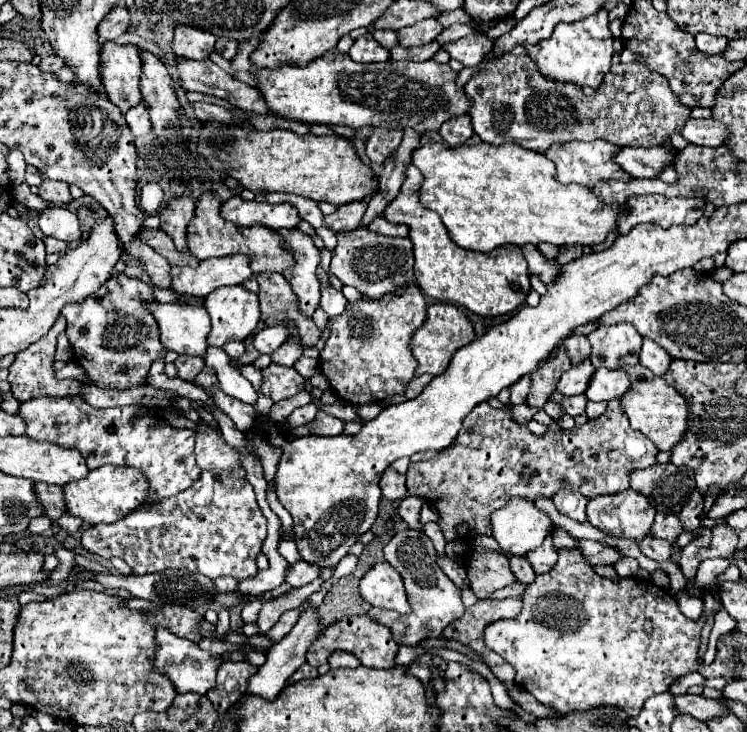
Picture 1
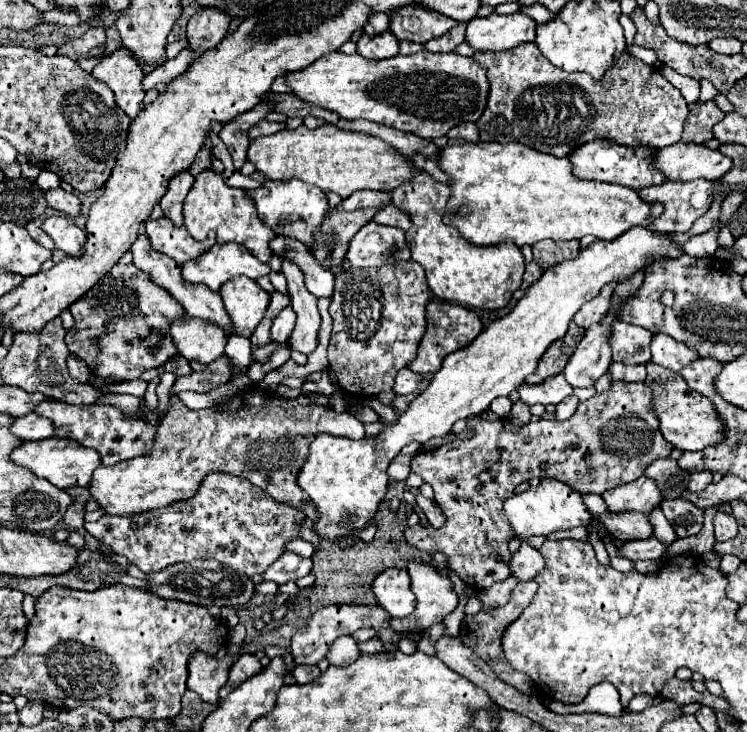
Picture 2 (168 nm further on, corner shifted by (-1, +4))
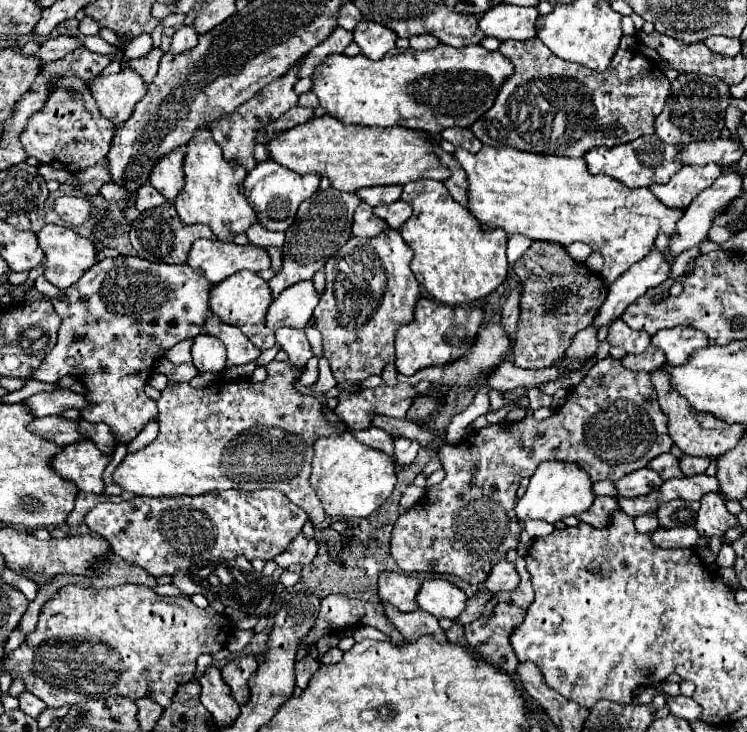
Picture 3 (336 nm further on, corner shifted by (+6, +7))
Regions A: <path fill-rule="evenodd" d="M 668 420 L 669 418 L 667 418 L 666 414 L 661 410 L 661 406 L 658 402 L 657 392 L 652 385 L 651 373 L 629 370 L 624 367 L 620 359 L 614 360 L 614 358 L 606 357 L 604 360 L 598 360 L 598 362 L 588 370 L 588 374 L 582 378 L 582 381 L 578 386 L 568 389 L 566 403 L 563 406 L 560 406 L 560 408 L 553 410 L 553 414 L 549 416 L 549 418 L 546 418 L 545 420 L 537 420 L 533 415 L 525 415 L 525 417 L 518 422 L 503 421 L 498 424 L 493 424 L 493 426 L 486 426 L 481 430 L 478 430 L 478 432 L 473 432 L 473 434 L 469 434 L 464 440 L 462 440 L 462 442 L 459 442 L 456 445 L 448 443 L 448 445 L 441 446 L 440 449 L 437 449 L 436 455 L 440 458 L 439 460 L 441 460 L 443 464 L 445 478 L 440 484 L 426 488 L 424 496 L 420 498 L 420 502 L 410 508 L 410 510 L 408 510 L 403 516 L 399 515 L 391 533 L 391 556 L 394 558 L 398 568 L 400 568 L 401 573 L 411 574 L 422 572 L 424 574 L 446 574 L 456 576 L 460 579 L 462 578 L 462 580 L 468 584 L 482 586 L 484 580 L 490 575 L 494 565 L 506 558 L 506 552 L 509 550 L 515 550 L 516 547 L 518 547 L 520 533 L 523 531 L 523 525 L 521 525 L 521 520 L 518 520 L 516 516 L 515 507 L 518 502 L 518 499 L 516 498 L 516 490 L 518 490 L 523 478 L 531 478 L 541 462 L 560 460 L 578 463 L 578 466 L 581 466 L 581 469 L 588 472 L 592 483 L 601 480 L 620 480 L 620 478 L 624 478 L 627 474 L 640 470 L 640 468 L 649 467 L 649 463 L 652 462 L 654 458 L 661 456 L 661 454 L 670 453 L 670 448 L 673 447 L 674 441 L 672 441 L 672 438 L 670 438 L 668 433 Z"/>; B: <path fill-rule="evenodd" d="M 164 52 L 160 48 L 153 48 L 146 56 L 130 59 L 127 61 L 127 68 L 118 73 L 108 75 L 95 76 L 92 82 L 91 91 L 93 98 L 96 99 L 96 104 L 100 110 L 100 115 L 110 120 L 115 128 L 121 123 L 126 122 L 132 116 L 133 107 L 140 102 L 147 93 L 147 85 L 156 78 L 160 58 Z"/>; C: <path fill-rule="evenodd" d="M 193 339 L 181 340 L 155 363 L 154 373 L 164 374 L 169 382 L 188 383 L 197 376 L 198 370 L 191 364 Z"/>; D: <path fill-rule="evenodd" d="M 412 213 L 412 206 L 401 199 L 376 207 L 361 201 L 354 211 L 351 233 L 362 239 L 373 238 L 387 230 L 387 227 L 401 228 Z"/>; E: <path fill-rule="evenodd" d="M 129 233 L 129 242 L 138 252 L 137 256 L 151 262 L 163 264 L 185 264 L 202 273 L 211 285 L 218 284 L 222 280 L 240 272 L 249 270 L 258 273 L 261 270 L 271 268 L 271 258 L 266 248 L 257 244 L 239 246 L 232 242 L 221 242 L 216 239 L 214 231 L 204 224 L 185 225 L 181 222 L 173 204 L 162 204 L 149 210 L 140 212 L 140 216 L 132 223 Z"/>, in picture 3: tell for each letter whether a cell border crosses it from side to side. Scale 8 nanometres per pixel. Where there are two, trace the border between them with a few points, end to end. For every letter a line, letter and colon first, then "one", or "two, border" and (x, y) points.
A: one
B: two, border (128, 67), (133, 69), (147, 84)
C: two, border (163, 356), (174, 363), (190, 363)
D: two, border (373, 207), (372, 211), (387, 226)
E: two, border (215, 238), (196, 239), (189, 249), (187, 262)

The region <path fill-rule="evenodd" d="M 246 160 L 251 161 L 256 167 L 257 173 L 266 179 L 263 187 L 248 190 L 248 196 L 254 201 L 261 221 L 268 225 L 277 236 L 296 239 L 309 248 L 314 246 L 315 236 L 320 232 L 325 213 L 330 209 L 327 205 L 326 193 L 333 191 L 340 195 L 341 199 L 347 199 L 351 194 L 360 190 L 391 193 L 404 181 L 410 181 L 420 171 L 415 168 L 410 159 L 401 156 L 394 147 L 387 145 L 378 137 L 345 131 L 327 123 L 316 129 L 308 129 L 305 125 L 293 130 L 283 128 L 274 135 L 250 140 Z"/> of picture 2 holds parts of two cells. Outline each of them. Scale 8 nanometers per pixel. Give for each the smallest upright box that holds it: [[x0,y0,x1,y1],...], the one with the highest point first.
[[246,123,420,199],[248,179,330,248]]

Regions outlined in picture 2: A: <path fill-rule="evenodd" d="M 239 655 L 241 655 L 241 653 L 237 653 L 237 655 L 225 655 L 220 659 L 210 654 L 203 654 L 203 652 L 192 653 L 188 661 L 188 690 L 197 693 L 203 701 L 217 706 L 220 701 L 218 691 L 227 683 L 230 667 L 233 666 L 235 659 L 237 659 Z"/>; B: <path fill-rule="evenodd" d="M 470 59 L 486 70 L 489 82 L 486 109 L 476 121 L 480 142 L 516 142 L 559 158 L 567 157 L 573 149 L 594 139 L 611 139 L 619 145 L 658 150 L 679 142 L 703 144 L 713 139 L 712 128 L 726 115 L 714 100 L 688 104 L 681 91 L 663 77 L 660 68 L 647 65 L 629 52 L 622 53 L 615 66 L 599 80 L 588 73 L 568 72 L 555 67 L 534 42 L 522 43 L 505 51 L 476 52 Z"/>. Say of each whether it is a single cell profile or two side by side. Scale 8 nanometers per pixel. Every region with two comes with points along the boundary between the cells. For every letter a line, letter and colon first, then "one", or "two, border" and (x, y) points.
A: one
B: two, border (689, 104), (689, 112), (684, 121), (681, 141)

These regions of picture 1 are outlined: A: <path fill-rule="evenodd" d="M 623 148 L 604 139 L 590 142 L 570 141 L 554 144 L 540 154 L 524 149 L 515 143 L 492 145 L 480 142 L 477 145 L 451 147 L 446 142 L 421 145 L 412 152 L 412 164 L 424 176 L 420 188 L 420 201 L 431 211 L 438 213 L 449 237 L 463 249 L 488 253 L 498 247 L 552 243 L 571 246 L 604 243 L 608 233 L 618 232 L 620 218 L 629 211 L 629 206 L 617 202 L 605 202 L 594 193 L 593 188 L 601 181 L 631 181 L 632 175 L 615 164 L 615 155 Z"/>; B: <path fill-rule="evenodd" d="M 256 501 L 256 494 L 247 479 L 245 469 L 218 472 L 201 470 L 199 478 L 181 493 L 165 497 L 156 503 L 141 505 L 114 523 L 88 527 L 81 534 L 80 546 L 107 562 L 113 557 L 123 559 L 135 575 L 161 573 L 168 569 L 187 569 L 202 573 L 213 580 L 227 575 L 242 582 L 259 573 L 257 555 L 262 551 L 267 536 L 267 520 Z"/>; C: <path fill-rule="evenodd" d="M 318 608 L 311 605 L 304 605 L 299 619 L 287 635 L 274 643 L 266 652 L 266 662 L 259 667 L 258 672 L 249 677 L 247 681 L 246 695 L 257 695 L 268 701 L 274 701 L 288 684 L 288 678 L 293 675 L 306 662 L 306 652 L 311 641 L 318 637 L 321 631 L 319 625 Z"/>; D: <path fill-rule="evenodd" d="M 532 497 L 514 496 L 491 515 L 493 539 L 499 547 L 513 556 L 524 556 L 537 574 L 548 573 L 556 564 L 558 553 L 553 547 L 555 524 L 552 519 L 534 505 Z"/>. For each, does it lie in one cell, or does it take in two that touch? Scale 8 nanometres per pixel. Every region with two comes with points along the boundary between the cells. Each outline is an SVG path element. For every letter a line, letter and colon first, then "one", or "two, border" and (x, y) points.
A: two, border (543, 154), (555, 164), (556, 171), (554, 177), (559, 182), (577, 182), (592, 188)
B: one
C: one
D: two, border (551, 535), (536, 546), (522, 555)

